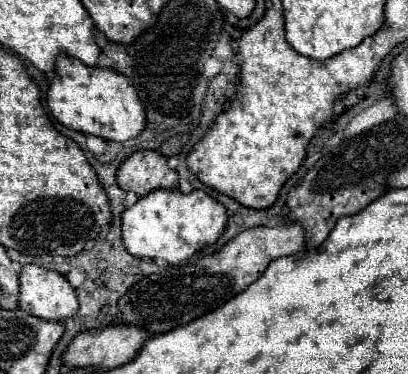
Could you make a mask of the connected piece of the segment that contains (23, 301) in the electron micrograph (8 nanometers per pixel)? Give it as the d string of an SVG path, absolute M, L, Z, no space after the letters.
M23 265L19 277L19 307L39 319L65 321L79 309L75 289L67 279L41 265Z

